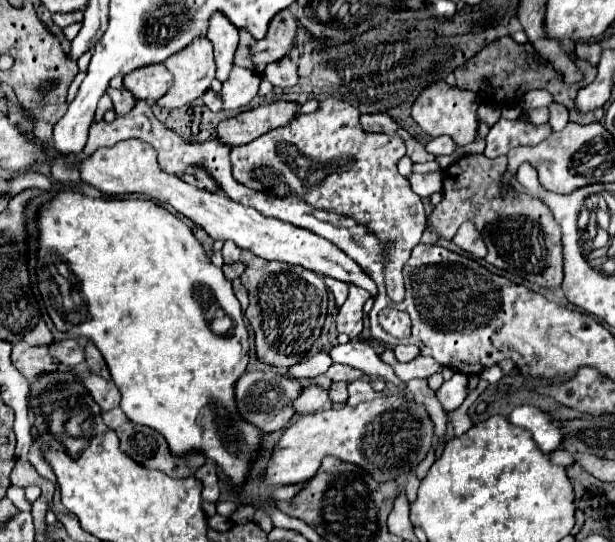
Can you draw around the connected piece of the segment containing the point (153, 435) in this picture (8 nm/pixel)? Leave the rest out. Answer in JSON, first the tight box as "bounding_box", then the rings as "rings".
{"bounding_box":[103,408,205,478],"rings":[[[113,408],[109,412],[103,412],[103,422],[119,436],[121,440],[121,450],[131,458],[135,460],[137,464],[149,468],[149,470],[159,470],[171,478],[189,478],[197,472],[197,468],[201,468],[205,464],[205,456],[203,454],[187,454],[187,456],[173,456],[167,448],[167,442],[165,438],[161,438],[159,432],[147,428],[147,426],[139,426],[139,424],[133,424],[119,408]]]}

